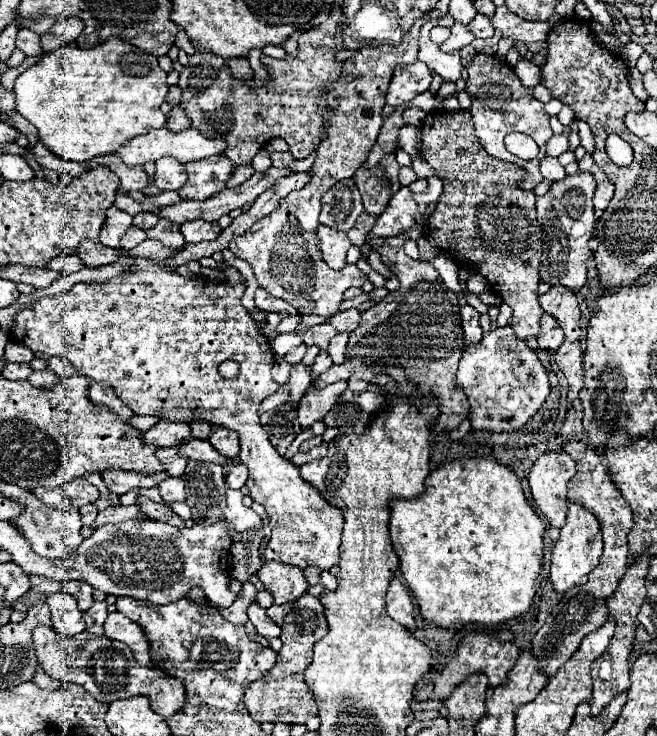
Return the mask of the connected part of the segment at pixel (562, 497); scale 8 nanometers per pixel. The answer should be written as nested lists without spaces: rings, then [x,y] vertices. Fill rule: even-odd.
[[[546,452],[534,462],[528,474],[534,502],[538,504],[550,526],[556,528],[562,528],[566,524],[566,490],[568,480],[576,474],[576,464],[572,464],[568,458],[564,460],[564,456],[564,452]]]

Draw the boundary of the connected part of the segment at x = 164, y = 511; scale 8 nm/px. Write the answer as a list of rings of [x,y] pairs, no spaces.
[[[140,496],[140,498],[138,498],[138,506],[140,506],[140,510],[144,512],[146,518],[160,520],[160,522],[168,522],[168,524],[172,524],[172,526],[176,526],[176,528],[184,528],[184,520],[182,520],[180,516],[176,516],[176,514],[172,512],[172,508],[166,506],[166,504],[162,504],[162,502],[158,504],[158,502],[152,502],[152,500]]]

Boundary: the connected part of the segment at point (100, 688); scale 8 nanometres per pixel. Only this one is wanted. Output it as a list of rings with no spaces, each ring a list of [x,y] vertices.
[[[40,624],[32,630],[32,640],[36,648],[36,656],[44,668],[48,668],[48,674],[60,682],[76,682],[84,686],[96,700],[100,702],[114,702],[120,698],[132,698],[138,694],[144,694],[152,700],[152,708],[160,712],[160,716],[168,718],[176,712],[180,712],[186,704],[186,692],[184,684],[170,676],[168,672],[160,672],[156,666],[142,666],[134,660],[132,650],[126,644],[120,644],[118,640],[110,640],[106,636],[96,636],[88,630],[64,638],[56,628]]]

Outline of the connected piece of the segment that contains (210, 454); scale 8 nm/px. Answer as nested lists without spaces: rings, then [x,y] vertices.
[[[190,440],[188,444],[182,446],[182,452],[184,452],[186,458],[202,460],[202,462],[214,462],[214,464],[224,466],[226,470],[228,470],[228,466],[234,466],[234,464],[240,462],[238,458],[222,456],[218,450],[214,450],[214,446],[208,440]]]

